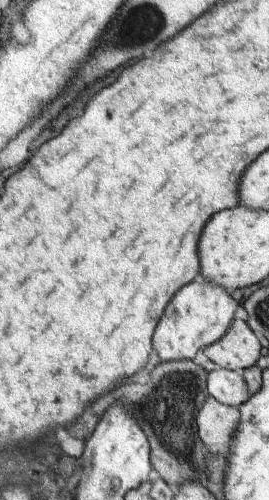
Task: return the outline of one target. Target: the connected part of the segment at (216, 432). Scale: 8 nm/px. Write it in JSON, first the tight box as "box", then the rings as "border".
{"box":[197,397,239,457],"border":[[[208,397],[197,416],[199,439],[208,453],[229,457],[229,446],[239,425],[239,416],[238,406],[226,406]]]}

